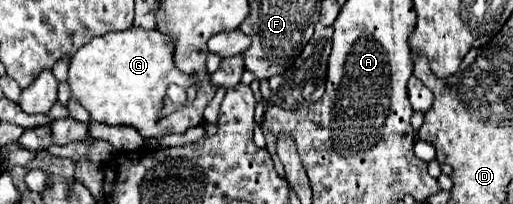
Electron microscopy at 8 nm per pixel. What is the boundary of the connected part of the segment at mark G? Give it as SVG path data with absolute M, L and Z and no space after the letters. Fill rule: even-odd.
M130 27L126 31L94 37L72 55L66 79L72 99L76 99L94 121L134 127L144 139L184 133L186 129L202 123L202 111L216 93L216 87L210 85L210 77L200 81L194 103L184 105L166 117L160 115L166 87L170 83L186 87L192 85L192 81L194 79L184 77L172 65L172 45L168 45L168 39L162 33L156 33L156 29L148 31L142 27Z

